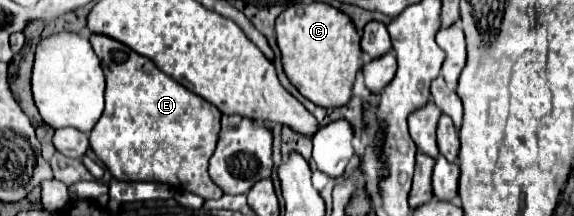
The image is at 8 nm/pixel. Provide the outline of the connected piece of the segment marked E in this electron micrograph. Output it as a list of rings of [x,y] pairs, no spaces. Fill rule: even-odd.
[[[90,34],[90,44],[98,58],[104,60],[102,68],[106,74],[106,108],[102,118],[90,132],[90,146],[94,148],[96,156],[110,168],[112,176],[126,182],[148,180],[164,182],[174,188],[182,186],[182,190],[194,192],[206,200],[220,198],[224,192],[208,176],[208,160],[214,154],[218,142],[222,112],[202,96],[190,92],[188,88],[166,76],[162,70],[158,70],[150,58],[128,52],[128,60],[124,60],[124,64],[116,64],[116,60],[112,60],[112,52],[108,52],[108,36]]]

